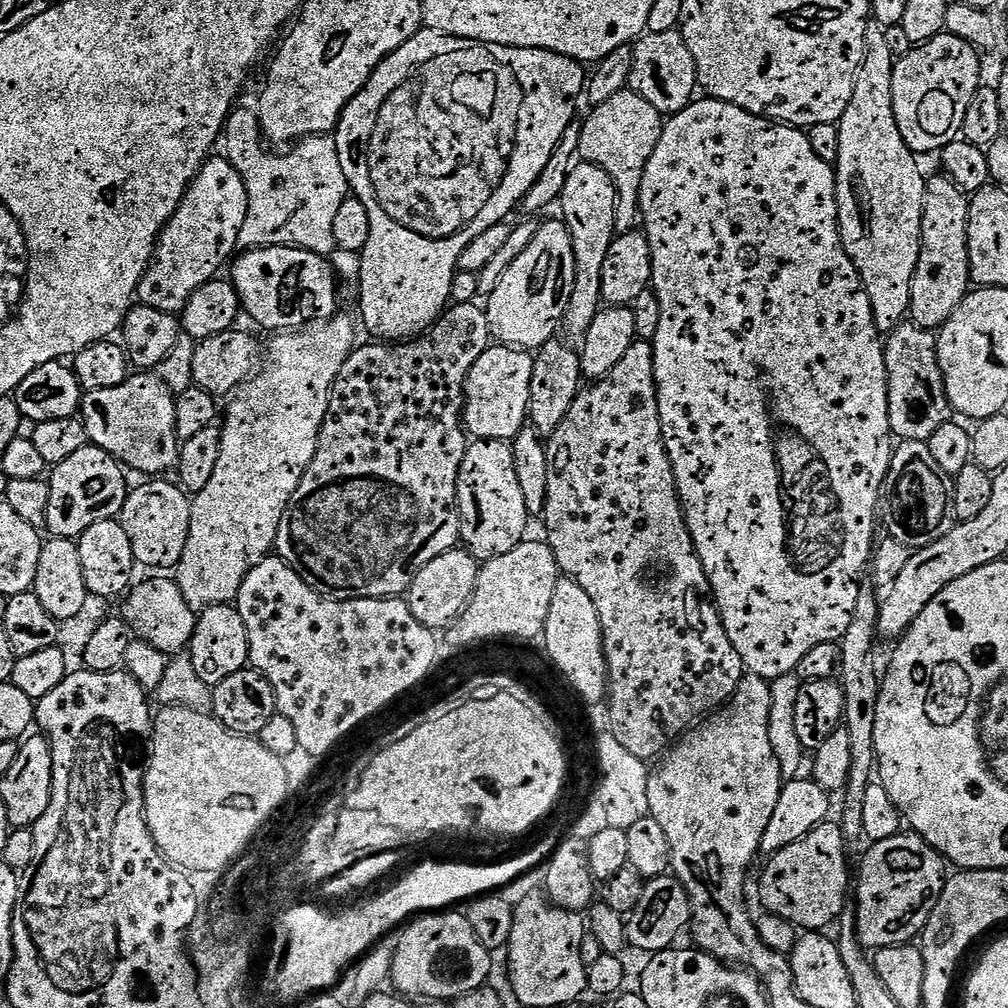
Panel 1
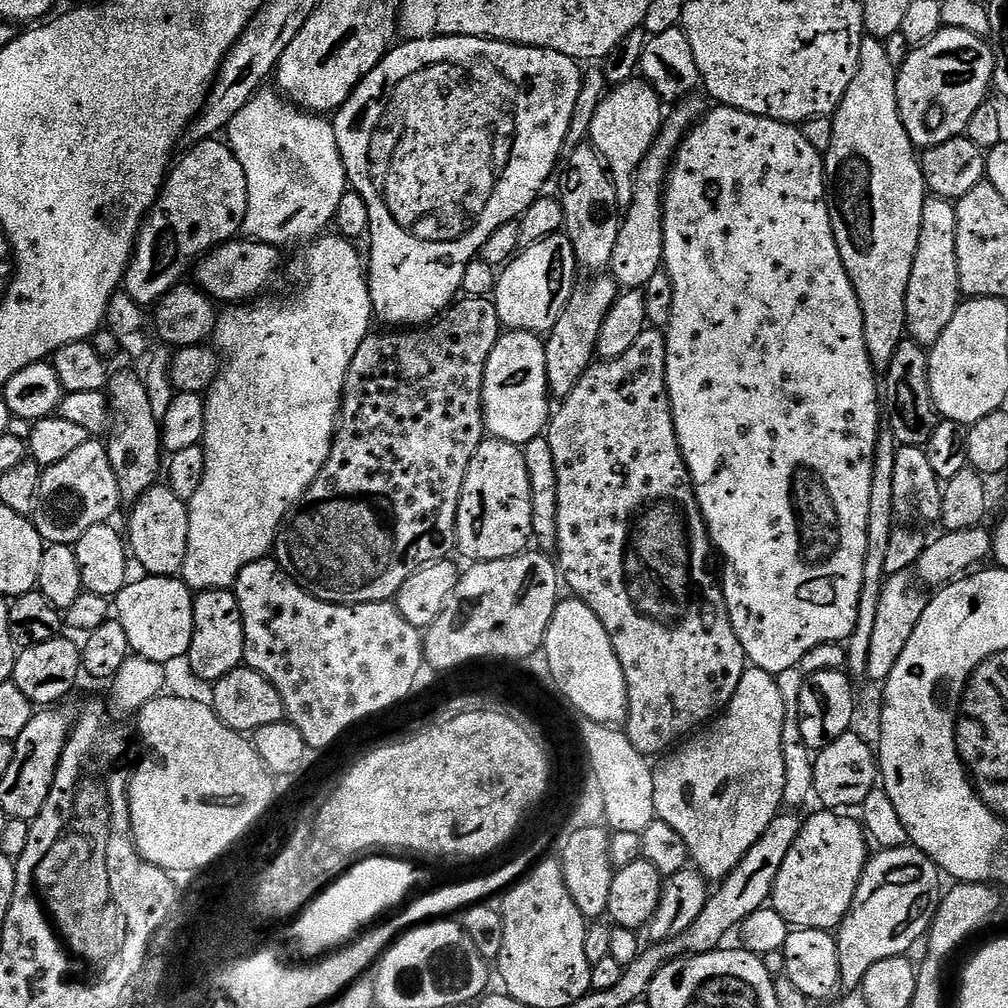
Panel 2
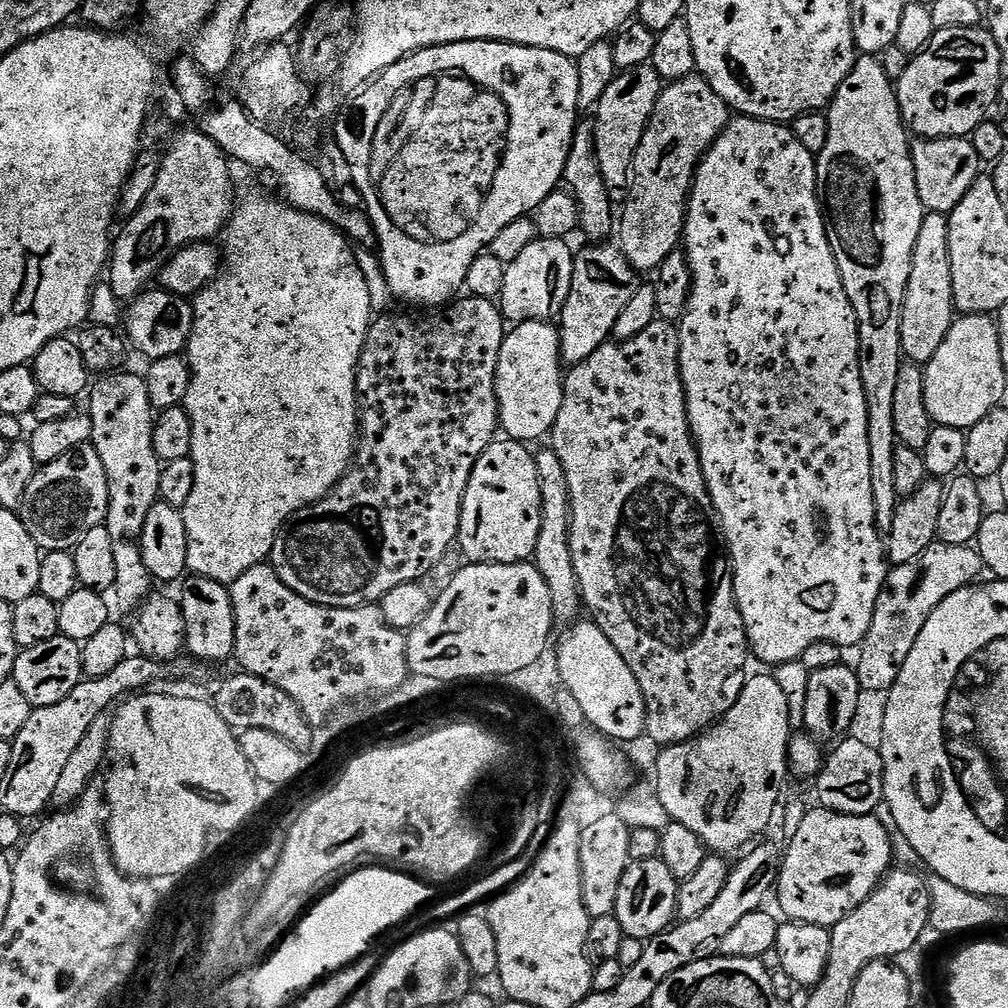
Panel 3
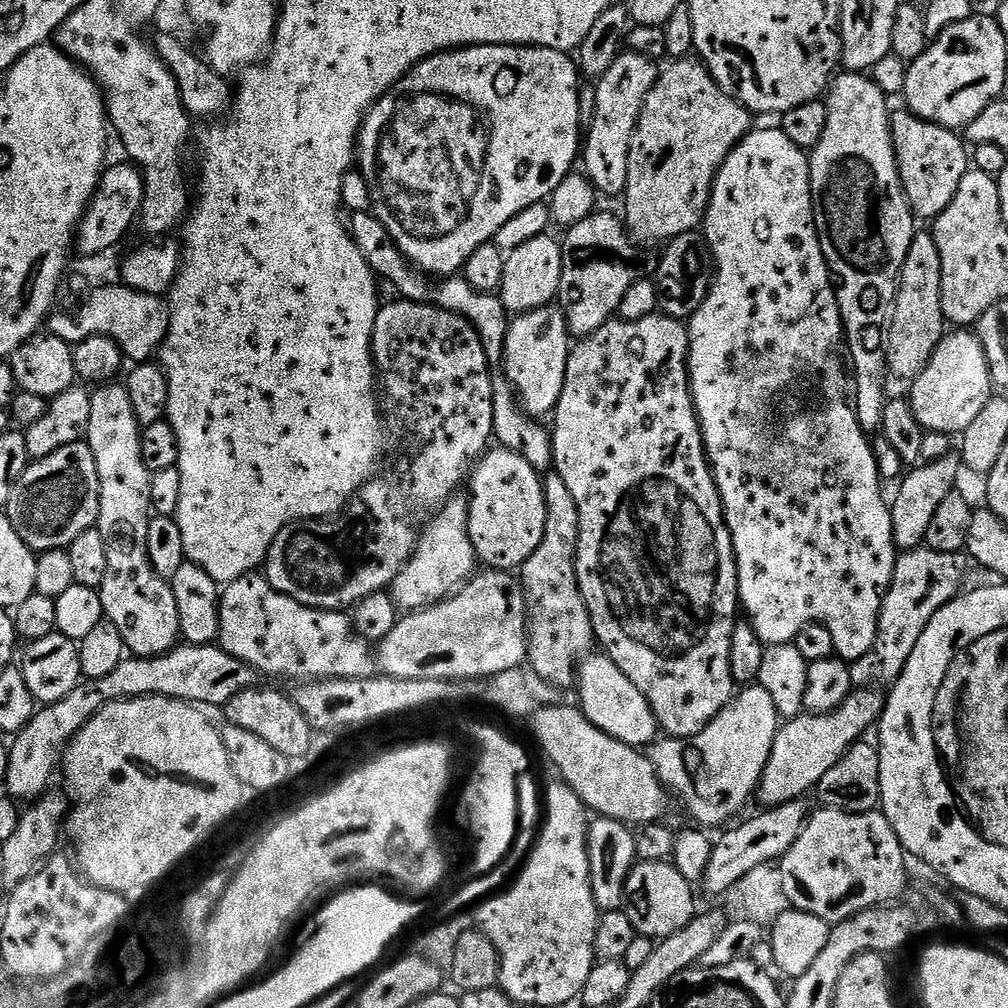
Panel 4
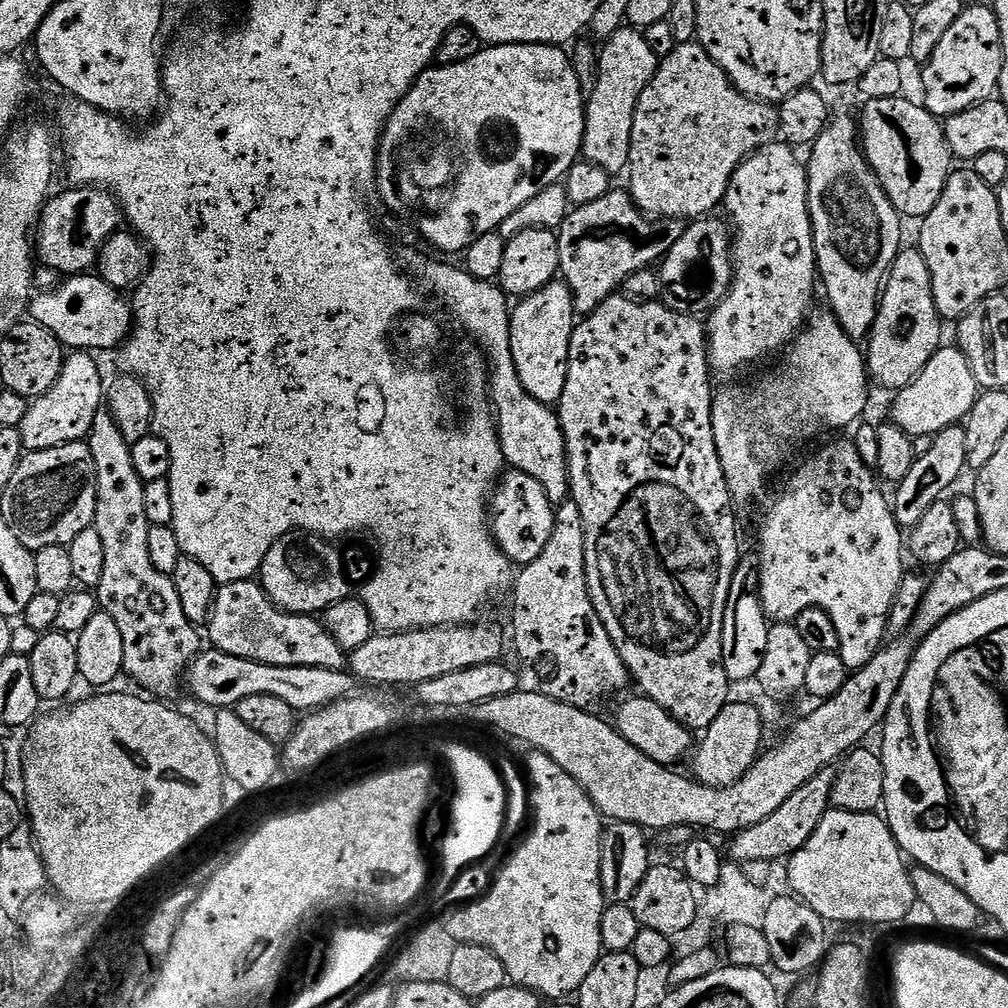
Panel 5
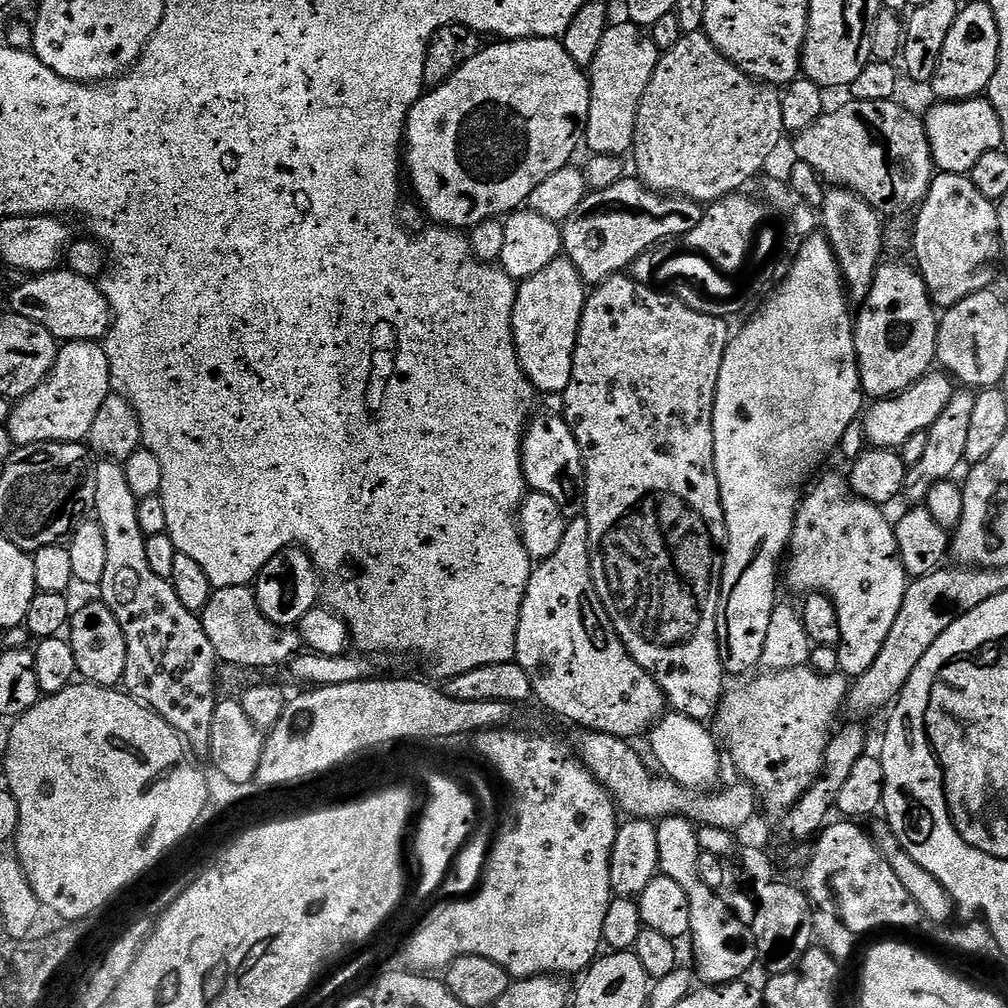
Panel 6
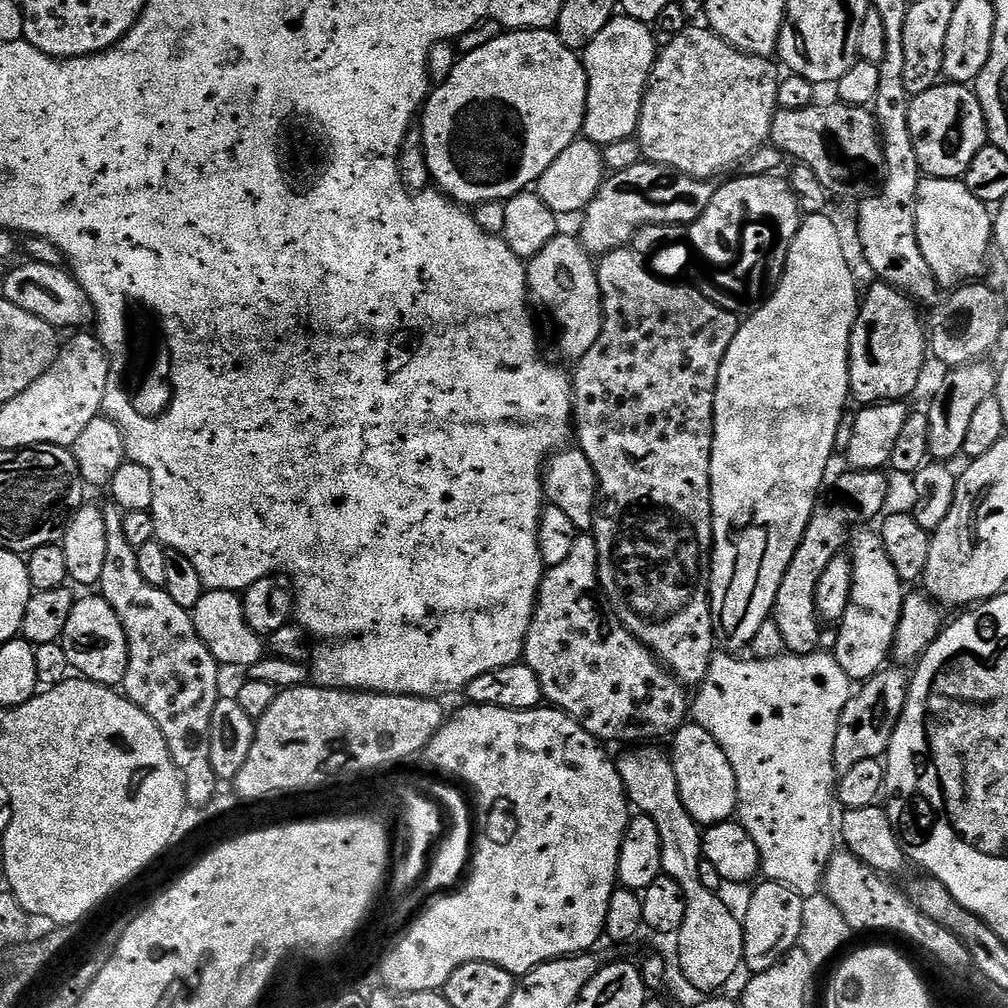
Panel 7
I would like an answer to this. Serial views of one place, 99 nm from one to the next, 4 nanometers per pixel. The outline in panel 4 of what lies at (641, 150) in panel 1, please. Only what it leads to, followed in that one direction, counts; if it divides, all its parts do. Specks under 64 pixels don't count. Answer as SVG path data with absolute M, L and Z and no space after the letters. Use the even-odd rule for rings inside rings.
M621 51L614 58L613 65L596 84L597 105L594 111L594 122L586 129L586 143L582 148L582 171L601 197L623 197L630 170L630 142L638 126L646 94L658 82L661 65L655 60L646 58L637 52Z

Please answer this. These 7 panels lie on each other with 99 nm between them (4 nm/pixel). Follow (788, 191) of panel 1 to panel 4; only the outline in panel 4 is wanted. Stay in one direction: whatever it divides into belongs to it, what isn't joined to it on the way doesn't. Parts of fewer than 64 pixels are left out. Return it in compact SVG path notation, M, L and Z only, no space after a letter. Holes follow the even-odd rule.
M778 126L772 128L753 127L752 131L747 136L742 138L742 142L736 144L736 149L733 150L726 158L726 162L722 162L722 166L716 175L716 181L712 184L712 197L708 203L708 209L704 215L704 223L702 225L702 235L708 241L709 248L712 249L712 259L714 261L714 279L712 281L712 289L708 292L708 297L702 302L702 306L698 306L698 310L687 321L688 326L688 379L692 382L692 401L696 407L696 416L700 419L700 433L704 439L704 449L708 455L708 463L712 466L712 477L716 479L716 484L720 488L720 497L724 503L724 517L728 523L728 529L732 535L732 545L734 546L734 554L736 555L736 569L738 570L738 586L740 587L740 603L739 607L744 612L747 619L750 621L752 628L756 631L756 637L761 644L767 646L770 644L791 644L795 641L798 630L802 630L804 624L821 624L826 626L826 630L830 630L830 635L834 638L834 646L836 647L835 655L840 660L845 662L853 662L862 658L864 654L872 646L874 646L875 635L878 633L879 612L882 610L883 600L887 590L891 585L891 576L894 574L894 568L898 557L898 549L894 542L894 530L892 529L892 510L889 501L884 501L884 492L882 481L878 474L878 466L876 459L872 453L872 445L870 443L869 433L863 432L860 429L860 423L856 417L855 407L851 403L848 404L840 396L827 396L824 393L824 380L836 380L840 376L840 364L836 361L835 348L845 343L844 339L844 323L842 322L842 314L838 310L838 298L836 297L836 289L834 281L828 271L828 263L822 254L822 246L818 238L818 230L814 222L814 214L812 213L812 175L810 174L810 156L807 151L798 146L794 146L794 142L790 142L790 138L786 138L786 134Z

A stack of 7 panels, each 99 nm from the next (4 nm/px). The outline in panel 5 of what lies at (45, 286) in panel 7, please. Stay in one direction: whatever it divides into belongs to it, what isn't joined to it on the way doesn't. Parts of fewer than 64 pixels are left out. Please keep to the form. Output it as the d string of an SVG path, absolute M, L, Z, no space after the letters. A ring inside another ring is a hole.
M81 274L67 277L57 288L33 295L30 316L41 324L54 338L58 338L68 350L95 350L104 352L127 341L134 331L132 306L121 289L110 286L98 274Z

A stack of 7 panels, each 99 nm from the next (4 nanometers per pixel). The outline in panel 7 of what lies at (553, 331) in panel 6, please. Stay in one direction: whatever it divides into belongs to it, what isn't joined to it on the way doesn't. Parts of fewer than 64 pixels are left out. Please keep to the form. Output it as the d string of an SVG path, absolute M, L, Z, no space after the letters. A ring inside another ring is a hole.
M557 234L553 240L546 242L534 259L527 261L528 270L528 290L533 301L536 300L552 315L552 320L556 323L556 328L560 333L556 336L556 348L571 362L580 361L598 342L598 334L602 334L604 325L604 298L600 294L598 278L596 277L596 264L593 257L588 255L588 251L580 245L579 239L575 235L564 236Z

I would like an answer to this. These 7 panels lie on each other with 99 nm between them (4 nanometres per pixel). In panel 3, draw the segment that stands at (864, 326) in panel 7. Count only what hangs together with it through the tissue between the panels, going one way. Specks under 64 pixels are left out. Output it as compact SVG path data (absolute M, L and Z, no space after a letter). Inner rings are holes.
M928 212L922 222L922 230L918 230L918 242L914 242L910 282L906 286L900 323L901 353L913 364L928 364L938 346L942 346L953 319L948 217L943 212Z

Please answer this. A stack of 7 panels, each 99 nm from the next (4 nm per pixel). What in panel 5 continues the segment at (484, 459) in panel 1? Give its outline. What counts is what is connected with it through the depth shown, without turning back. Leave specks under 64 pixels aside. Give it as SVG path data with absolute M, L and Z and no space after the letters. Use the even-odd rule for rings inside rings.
M515 470L505 471L501 475L490 501L490 523L496 545L504 551L513 565L523 566L534 562L534 558L538 558L538 554L546 550L546 542L550 542L555 521L556 508L552 499L535 478Z

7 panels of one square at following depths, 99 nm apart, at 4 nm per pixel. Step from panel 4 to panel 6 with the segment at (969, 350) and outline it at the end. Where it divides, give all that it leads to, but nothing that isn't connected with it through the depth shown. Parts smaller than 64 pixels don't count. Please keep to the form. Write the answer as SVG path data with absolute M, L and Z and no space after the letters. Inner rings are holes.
M940 370L929 371L928 375L923 376L917 384L911 384L905 392L899 392L896 396L885 396L877 399L876 404L867 409L862 416L862 424L864 420L864 436L867 442L873 448L891 448L898 450L910 438L914 438L914 434L919 432L927 432L929 428L934 426L934 422L938 422L938 414L942 414L942 410L946 410L946 406L950 402L954 391L954 381L951 376Z

